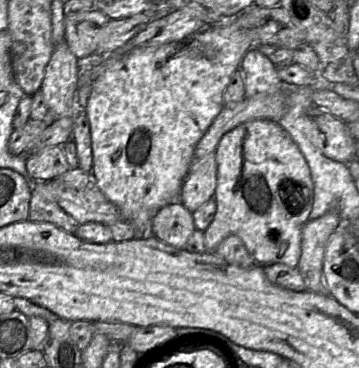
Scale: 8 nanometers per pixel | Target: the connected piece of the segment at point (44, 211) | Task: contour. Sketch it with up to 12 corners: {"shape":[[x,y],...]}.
{"shape":[[32,191],[27,220],[69,233],[79,225],[57,202]]}

